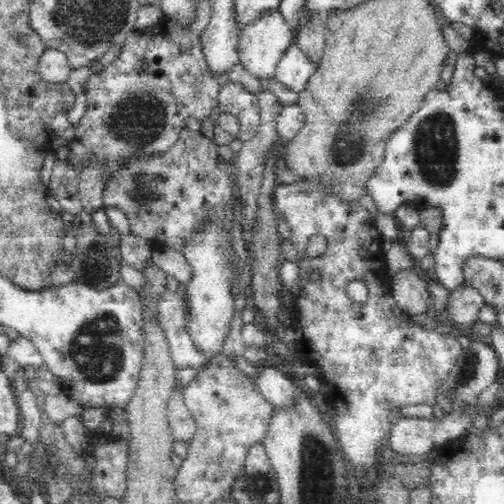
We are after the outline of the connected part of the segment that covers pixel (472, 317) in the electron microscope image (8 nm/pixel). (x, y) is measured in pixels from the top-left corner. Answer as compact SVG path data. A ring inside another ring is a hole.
M467 284L466 287L457 286L448 291L446 311L441 319L444 323L450 323L450 328L455 328L456 332L468 333L479 320L478 312L484 306L482 296Z

